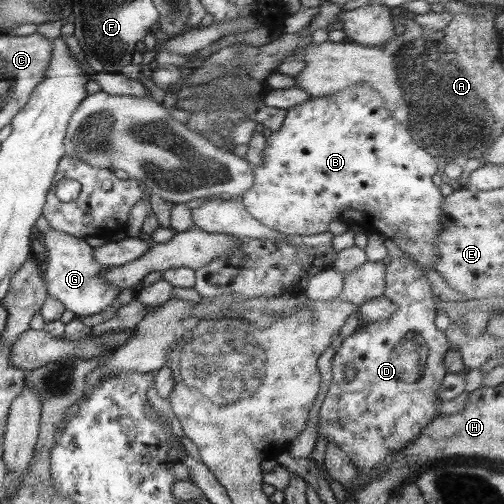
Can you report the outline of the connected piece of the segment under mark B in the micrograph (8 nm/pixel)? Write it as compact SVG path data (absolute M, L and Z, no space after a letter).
M365 84L357 85L331 97L311 98L286 110L279 129L265 140L261 164L251 168L253 184L243 192L242 203L253 219L282 235L321 234L328 231L331 220L338 218L346 226L357 225L363 232L383 235L421 267L433 269L442 202L438 186L431 181L437 172L436 159L415 144L407 129L391 118L375 91Z

